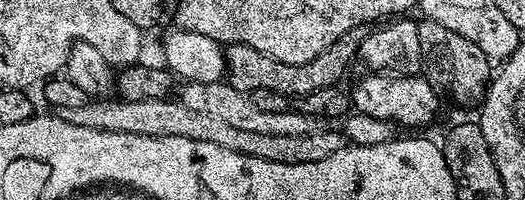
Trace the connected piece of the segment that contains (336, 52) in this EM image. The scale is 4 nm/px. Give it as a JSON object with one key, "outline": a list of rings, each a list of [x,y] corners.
{"outline":[[[367,27],[352,28],[344,32],[344,36],[340,36],[340,40],[332,44],[332,48],[320,52],[316,60],[308,60],[308,64],[296,64],[295,66],[284,64],[280,60],[272,60],[272,56],[264,56],[251,46],[227,45],[224,53],[228,81],[232,84],[232,88],[240,88],[240,92],[248,95],[256,88],[272,88],[272,92],[280,92],[284,97],[293,100],[300,96],[308,96],[308,92],[320,92],[320,88],[337,86],[343,81],[341,78],[345,76],[346,69],[356,62],[358,49],[366,39],[367,33]]]}

